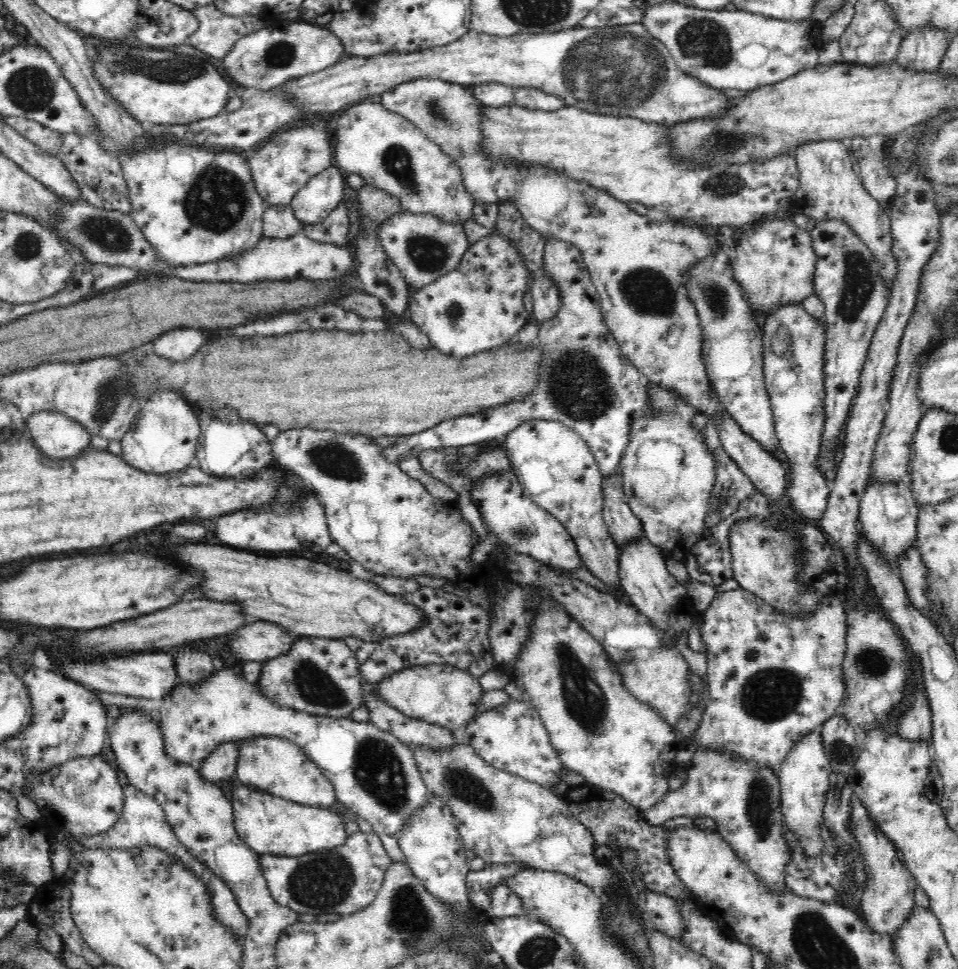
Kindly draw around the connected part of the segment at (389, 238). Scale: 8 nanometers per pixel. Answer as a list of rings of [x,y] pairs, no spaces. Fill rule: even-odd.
[[[398,212],[379,223],[377,235],[387,257],[398,267],[413,292],[456,270],[463,254],[471,246],[462,223],[448,224],[431,214]]]

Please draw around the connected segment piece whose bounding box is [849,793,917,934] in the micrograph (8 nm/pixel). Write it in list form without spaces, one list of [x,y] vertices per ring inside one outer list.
[[[856,793],[851,796],[850,801],[849,831],[859,844],[867,874],[861,897],[862,918],[871,930],[879,934],[893,934],[900,930],[912,914],[917,880],[900,860],[900,852],[896,850],[894,843],[878,829],[878,826],[874,825],[866,805],[856,797]]]

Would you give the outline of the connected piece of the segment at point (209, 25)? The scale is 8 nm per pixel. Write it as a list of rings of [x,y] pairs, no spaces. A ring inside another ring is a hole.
[[[214,4],[202,6],[193,12],[198,19],[199,28],[186,40],[185,45],[212,58],[224,58],[240,38],[265,27],[260,16],[222,15]]]

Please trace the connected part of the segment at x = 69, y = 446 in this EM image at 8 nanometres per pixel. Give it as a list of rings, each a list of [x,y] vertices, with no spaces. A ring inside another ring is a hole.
[[[42,410],[26,417],[24,433],[38,451],[54,461],[74,459],[91,446],[89,430],[55,410]]]

